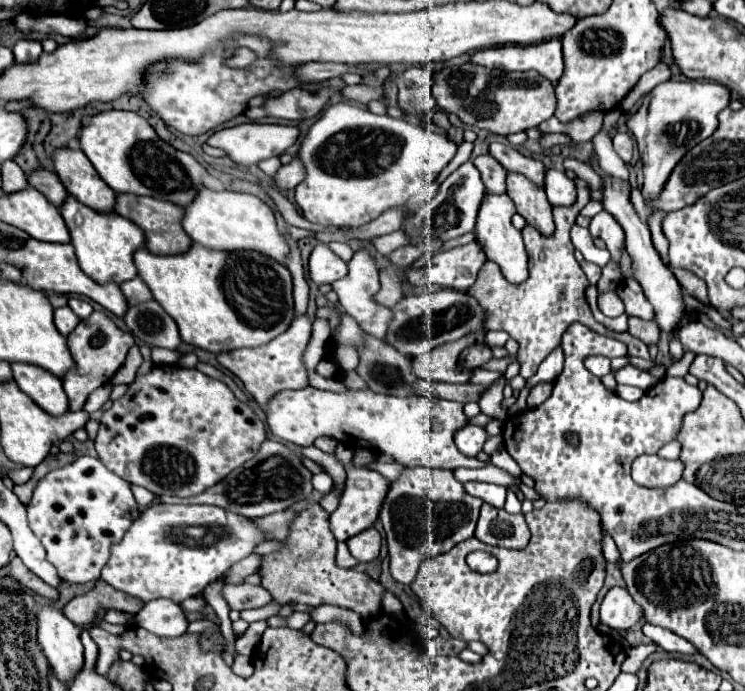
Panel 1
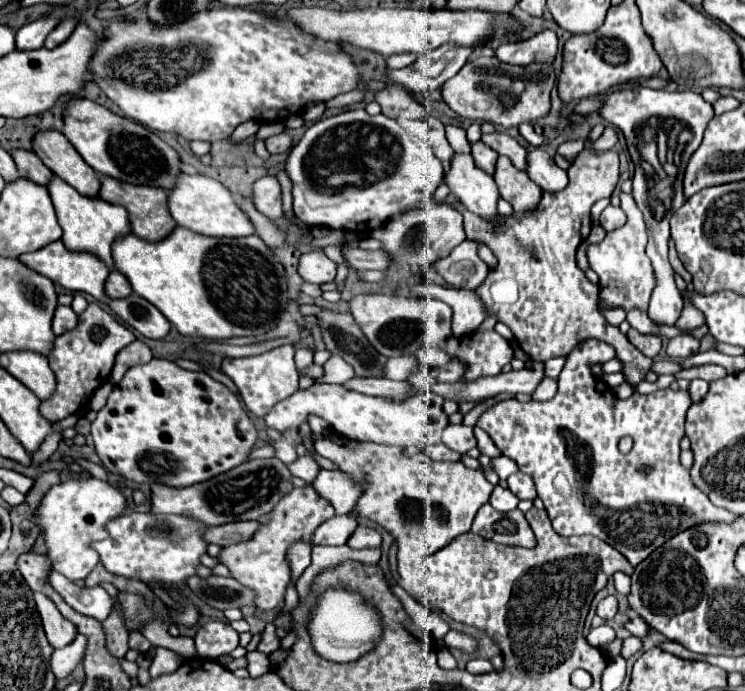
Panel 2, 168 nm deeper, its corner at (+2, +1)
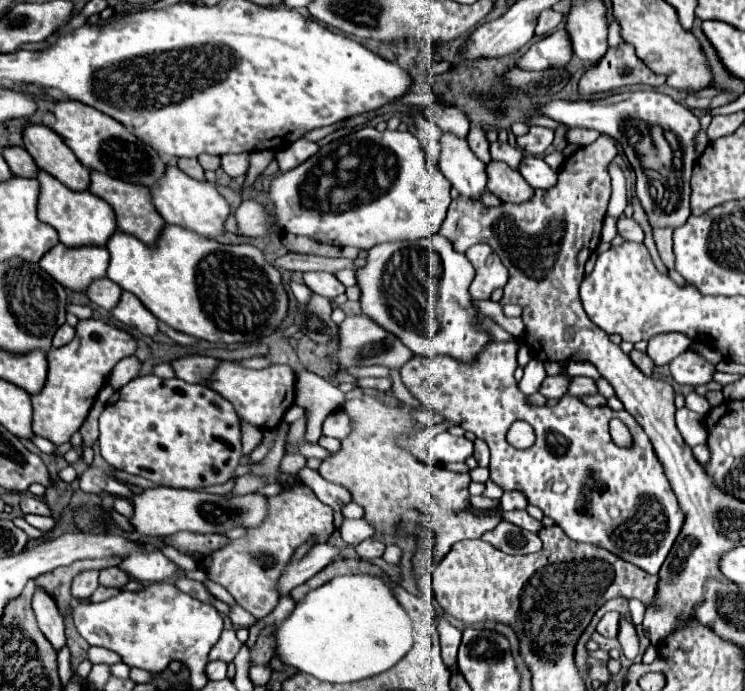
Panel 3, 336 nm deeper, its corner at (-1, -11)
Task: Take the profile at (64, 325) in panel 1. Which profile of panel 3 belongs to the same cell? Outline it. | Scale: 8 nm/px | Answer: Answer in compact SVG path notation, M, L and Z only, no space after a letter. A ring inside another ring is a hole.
M64 324L64 326L60 326L58 328L58 332L54 334L54 348L60 348L60 346L64 346L64 344L68 344L72 338L74 338L74 328L72 326L68 326L68 324Z

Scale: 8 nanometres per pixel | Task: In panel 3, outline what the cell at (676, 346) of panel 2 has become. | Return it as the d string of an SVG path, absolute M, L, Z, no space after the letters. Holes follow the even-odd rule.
M686 350L682 356L676 356L676 360L670 362L670 374L678 384L698 386L712 380L714 366L700 354Z

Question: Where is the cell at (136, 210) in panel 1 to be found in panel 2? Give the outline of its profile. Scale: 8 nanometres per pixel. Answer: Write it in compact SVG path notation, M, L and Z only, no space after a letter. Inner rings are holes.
M101 176L101 190L99 190L99 198L103 198L105 202L111 204L119 204L129 212L129 224L131 224L131 232L143 240L149 242L159 242L167 236L167 232L171 232L177 224L175 220L169 216L167 210L167 192L159 186L141 186L141 184L127 184L123 180L113 180L111 176Z

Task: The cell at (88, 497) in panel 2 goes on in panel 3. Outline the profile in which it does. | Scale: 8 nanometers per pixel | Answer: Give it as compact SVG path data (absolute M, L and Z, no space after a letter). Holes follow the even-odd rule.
M86 570L74 576L72 580L72 596L78 600L88 600L88 596L98 588L98 570Z

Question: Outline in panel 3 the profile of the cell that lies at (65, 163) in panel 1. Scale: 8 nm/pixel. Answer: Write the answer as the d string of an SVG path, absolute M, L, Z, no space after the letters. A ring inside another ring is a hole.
M28 124L24 128L24 148L36 160L38 168L58 178L70 190L90 188L90 170L86 170L64 140L48 126Z

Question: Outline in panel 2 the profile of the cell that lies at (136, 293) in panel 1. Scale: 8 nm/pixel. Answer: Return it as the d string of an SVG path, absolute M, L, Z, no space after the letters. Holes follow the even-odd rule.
M111 270L107 280L105 280L105 292L109 298L127 298L133 290L121 272Z

